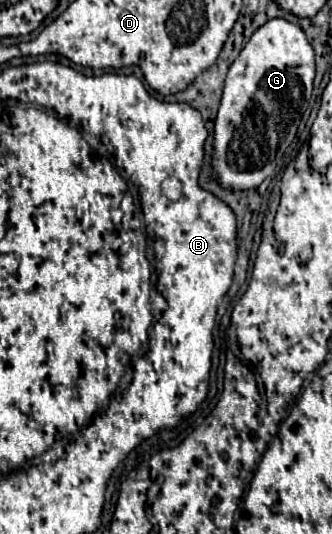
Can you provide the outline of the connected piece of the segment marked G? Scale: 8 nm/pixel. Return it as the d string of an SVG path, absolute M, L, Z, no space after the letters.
M271 18L253 32L227 72L215 120L213 166L221 186L231 190L255 188L277 170L309 106L313 78L315 52L299 24L285 18Z

